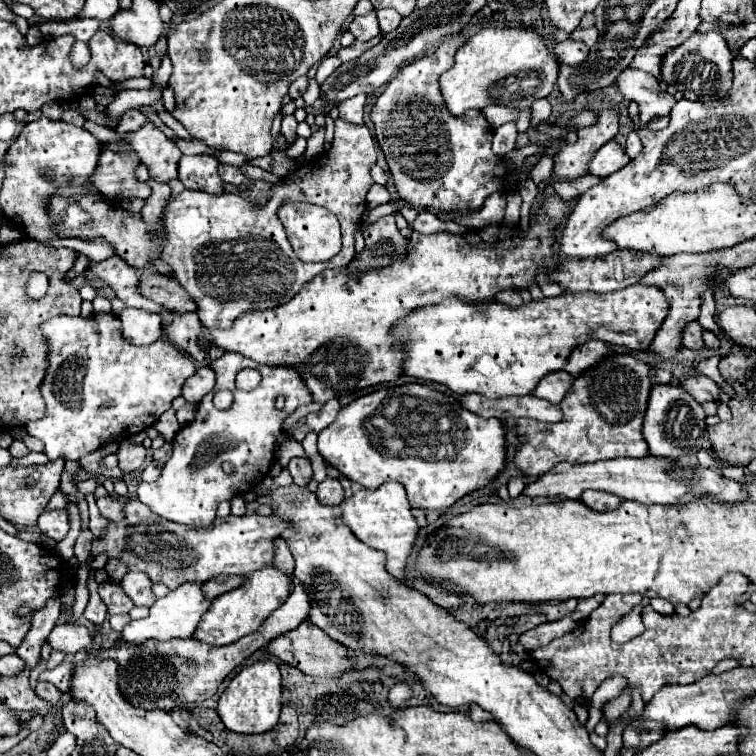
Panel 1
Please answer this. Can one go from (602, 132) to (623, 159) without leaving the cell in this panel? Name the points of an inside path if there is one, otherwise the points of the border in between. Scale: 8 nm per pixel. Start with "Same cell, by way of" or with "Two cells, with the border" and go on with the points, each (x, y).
Two cells, with the border (589, 174), (588, 164), (595, 158), (596, 152), (603, 145), (609, 143), (609, 141), (617, 138)

